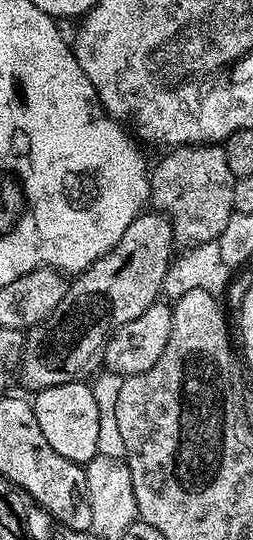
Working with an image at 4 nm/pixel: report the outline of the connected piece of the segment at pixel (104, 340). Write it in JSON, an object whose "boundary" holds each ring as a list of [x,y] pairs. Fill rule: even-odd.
{"boundary":[[[144,210],[131,223],[129,230],[121,236],[121,242],[112,252],[106,252],[105,270],[109,270],[107,280],[115,280],[115,296],[113,296],[113,314],[97,328],[89,332],[89,336],[77,346],[77,350],[69,356],[67,366],[63,368],[49,368],[41,356],[31,356],[31,347],[24,343],[23,361],[17,369],[17,380],[25,387],[31,388],[32,393],[39,392],[49,386],[61,386],[74,380],[83,382],[94,377],[103,364],[105,346],[109,342],[112,332],[118,330],[125,322],[133,322],[137,314],[145,314],[149,306],[153,306],[163,292],[163,279],[166,276],[173,254],[171,248],[175,244],[175,235],[171,229],[171,221],[155,210]],[[88,376],[88,377],[87,377]]]}

